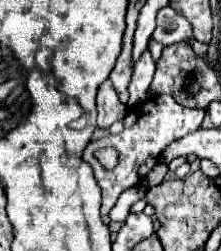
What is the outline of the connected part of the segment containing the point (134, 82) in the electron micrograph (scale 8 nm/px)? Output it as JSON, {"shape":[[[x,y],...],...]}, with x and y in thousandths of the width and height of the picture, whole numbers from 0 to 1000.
{"shape":[[[656,203],[647,227],[620,243],[611,259],[611,283],[602,283],[602,307],[593,307],[593,331],[584,331],[584,410],[575,418],[629,418],[665,394],[665,355],[683,339],[683,315],[692,315],[692,291],[701,291],[701,243],[683,235],[683,211]]]}

